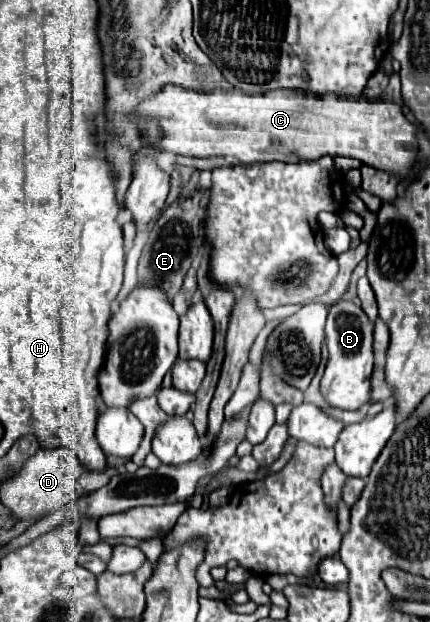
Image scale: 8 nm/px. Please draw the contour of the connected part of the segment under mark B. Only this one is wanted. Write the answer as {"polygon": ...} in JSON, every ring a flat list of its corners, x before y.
{"polygon":[[344,300,330,306,326,320,326,344,330,360,326,364,326,372,320,384,320,390,330,406,342,410,358,410,370,400,370,376,374,366,372,342,374,342,374,324,368,320,368,316,360,306]]}

